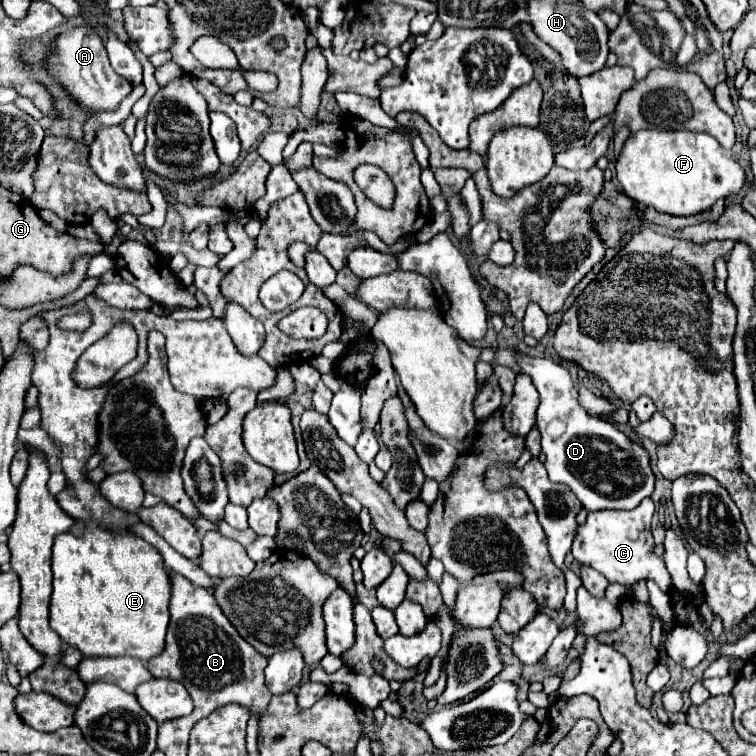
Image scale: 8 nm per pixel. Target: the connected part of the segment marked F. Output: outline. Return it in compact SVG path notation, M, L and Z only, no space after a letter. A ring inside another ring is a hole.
M637 131L633 133L627 143L623 145L623 153L617 159L617 181L623 189L623 193L637 201L639 205L653 207L661 213L675 215L675 217L687 217L697 215L703 211L709 211L715 201L735 197L743 191L747 177L745 169L739 161L735 161L731 155L723 153L725 149L707 133L689 133L689 131Z

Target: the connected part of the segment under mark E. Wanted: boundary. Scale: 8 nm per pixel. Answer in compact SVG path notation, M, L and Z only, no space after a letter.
M97 525L93 527L83 527L83 531L77 535L77 531L67 531L57 535L55 545L53 545L53 559L51 559L51 567L53 567L53 595L51 595L51 629L61 637L63 643L79 649L83 653L83 657L135 657L141 661L149 661L153 657L157 657L163 649L165 649L165 638L167 632L167 623L169 623L169 595L171 595L171 581L169 581L169 573L163 565L163 557L159 555L159 551L149 545L147 541L143 541L141 537L131 537L131 535L117 535L111 533L107 529L101 529Z

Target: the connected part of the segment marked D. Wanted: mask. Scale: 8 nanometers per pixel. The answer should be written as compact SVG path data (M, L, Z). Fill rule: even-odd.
M519 349L513 355L519 363L519 373L531 377L541 397L536 426L541 433L543 453L547 455L545 469L549 479L565 483L587 511L635 509L645 497L651 497L655 475L649 467L647 451L613 423L591 415L579 403L579 389L565 367L551 359L529 357ZM631 449L633 453L629 453Z

